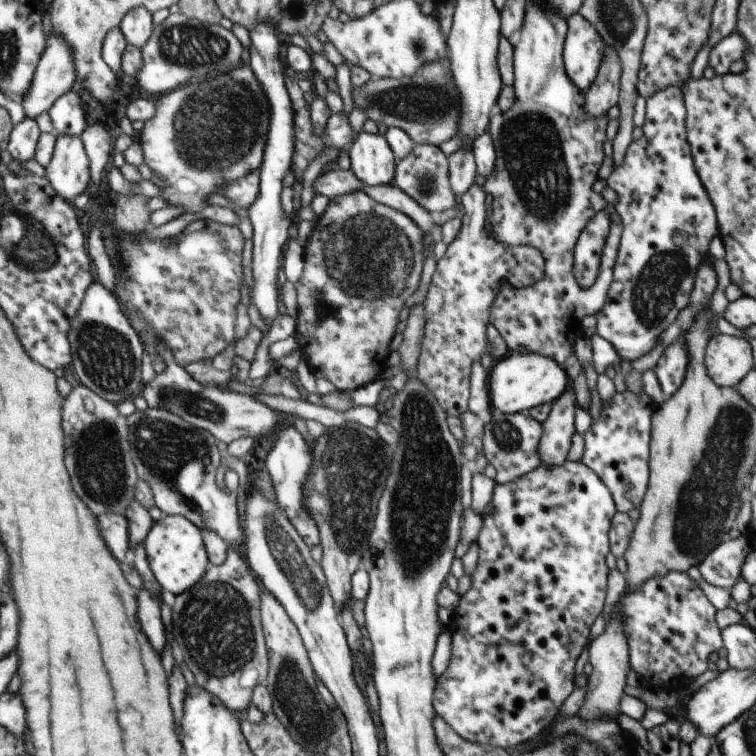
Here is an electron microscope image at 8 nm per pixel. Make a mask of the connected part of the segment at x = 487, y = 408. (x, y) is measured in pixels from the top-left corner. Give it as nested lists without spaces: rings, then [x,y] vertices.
[[[481,361],[474,362],[470,374],[470,398],[468,410],[476,414],[484,424],[490,422],[493,408],[489,399],[489,388],[486,374]]]

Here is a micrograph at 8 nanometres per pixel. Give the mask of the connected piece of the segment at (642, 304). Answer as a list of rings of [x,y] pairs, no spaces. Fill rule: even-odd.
[[[670,86],[670,88],[664,88],[664,90],[656,92],[652,98],[648,98],[648,100],[646,100],[645,122],[642,126],[642,130],[644,131],[642,138],[635,140],[630,144],[628,150],[626,150],[624,162],[615,166],[614,172],[607,178],[607,186],[612,188],[612,190],[616,192],[616,196],[618,196],[615,209],[621,216],[623,232],[621,234],[616,264],[613,268],[613,281],[608,289],[608,300],[606,301],[605,307],[602,308],[598,314],[595,314],[597,320],[596,332],[598,335],[602,336],[604,340],[608,340],[608,342],[614,346],[616,352],[620,355],[621,360],[634,362],[634,360],[637,360],[640,356],[648,354],[648,352],[657,345],[660,334],[662,334],[662,332],[678,318],[680,310],[688,306],[690,294],[692,294],[696,278],[696,272],[698,272],[698,266],[702,264],[704,258],[707,258],[710,255],[708,249],[712,238],[714,238],[714,236],[720,236],[716,209],[714,208],[714,204],[712,204],[712,200],[710,200],[710,197],[708,196],[708,191],[702,184],[694,166],[690,144],[688,144],[687,140],[686,115],[686,106],[684,104],[681,88]],[[682,234],[686,235],[686,242],[684,242],[682,246],[678,246],[678,244],[674,242],[674,237],[682,236]]]

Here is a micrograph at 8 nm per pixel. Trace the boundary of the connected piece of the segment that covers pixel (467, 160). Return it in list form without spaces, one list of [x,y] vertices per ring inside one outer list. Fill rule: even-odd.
[[[465,146],[448,157],[450,188],[454,196],[461,197],[470,188],[477,174],[476,160],[472,148]]]

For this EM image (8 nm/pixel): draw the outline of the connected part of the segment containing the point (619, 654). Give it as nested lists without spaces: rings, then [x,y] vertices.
[[[615,605],[610,616],[610,622],[606,625],[604,632],[595,638],[593,642],[590,642],[590,648],[588,648],[588,652],[590,652],[588,660],[592,664],[593,671],[589,676],[586,686],[586,698],[584,698],[584,704],[582,704],[582,708],[578,712],[578,718],[598,722],[607,717],[607,720],[616,721],[623,730],[626,730],[627,734],[630,734],[636,740],[636,744],[640,744],[648,753],[650,745],[647,739],[647,730],[642,726],[641,721],[631,718],[622,712],[620,708],[624,688],[627,685],[627,675],[632,670],[628,648],[630,646],[628,646],[628,638],[624,634],[624,628],[622,628],[622,616],[618,612],[618,606]]]

